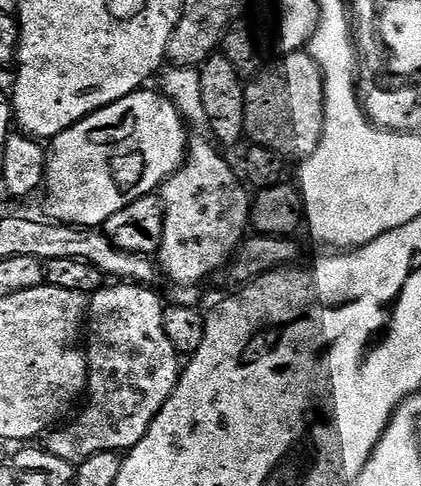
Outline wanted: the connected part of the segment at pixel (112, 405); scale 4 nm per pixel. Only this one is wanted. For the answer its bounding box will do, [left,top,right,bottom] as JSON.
[46,283,182,463]

